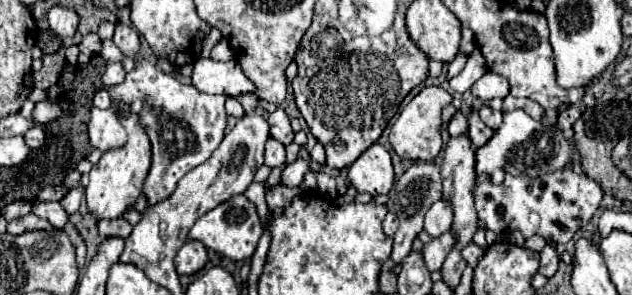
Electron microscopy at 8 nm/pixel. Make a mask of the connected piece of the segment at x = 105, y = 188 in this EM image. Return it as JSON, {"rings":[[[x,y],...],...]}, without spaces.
{"rings":[[[125,115],[125,117],[119,117],[119,121],[127,129],[127,137],[129,137],[127,145],[121,149],[103,153],[99,163],[93,165],[93,169],[89,173],[89,185],[85,187],[87,209],[95,217],[95,221],[119,219],[119,217],[123,217],[123,213],[131,211],[131,205],[141,197],[143,181],[151,167],[149,139],[143,131],[143,127],[139,125],[139,119],[135,115]]]}

